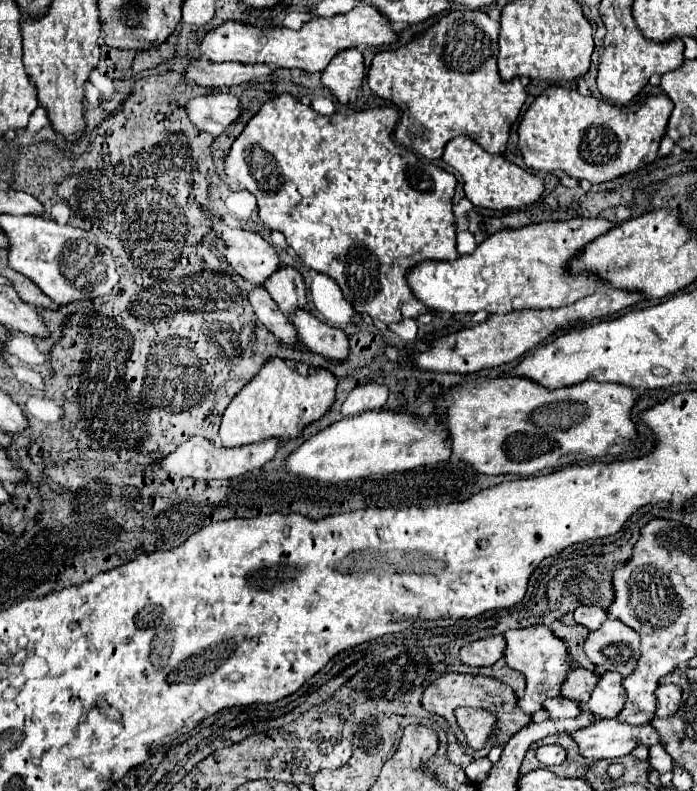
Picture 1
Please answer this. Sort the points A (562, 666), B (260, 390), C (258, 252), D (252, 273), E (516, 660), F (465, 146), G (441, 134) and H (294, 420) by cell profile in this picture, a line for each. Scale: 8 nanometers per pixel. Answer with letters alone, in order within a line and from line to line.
A E
B H
C D
F
G

